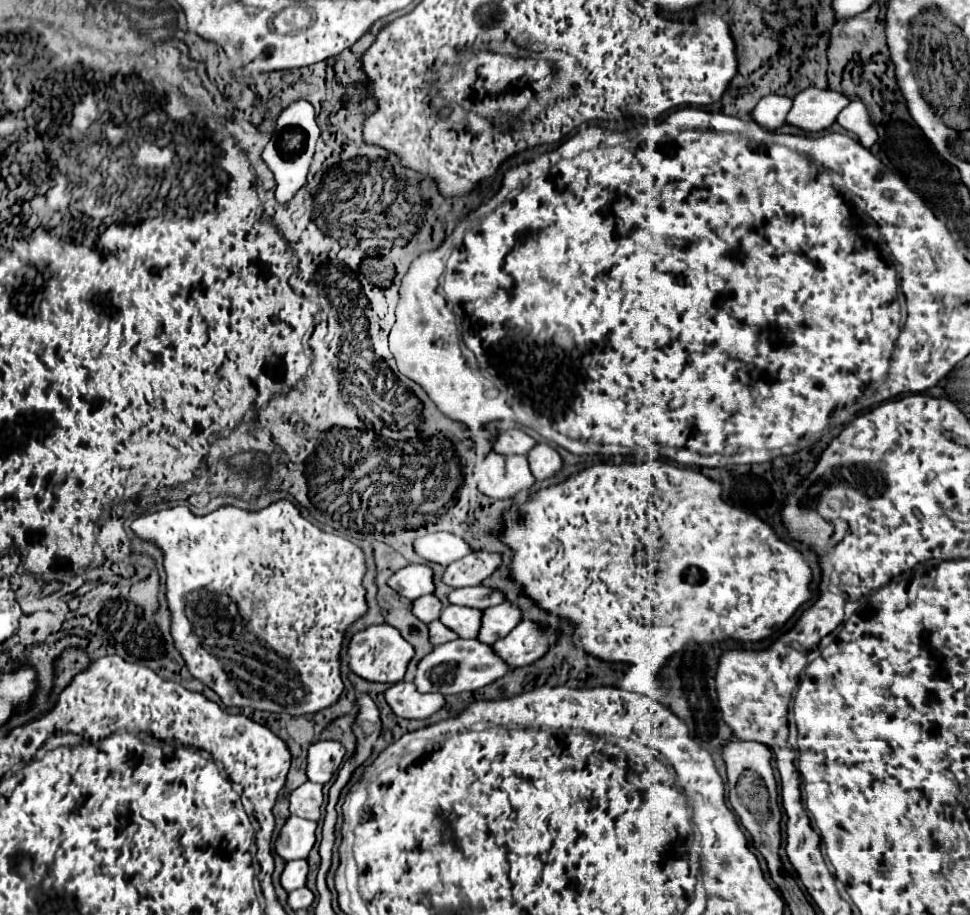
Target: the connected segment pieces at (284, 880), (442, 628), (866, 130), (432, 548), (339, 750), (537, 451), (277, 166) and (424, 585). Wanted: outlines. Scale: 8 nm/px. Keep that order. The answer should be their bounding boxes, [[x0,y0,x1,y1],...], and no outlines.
[[281,860,309,892],[429,620,457,646],[837,102,877,148],[413,532,471,564],[307,740,345,784],[529,444,563,480],[263,100,319,204],[389,564,435,598]]

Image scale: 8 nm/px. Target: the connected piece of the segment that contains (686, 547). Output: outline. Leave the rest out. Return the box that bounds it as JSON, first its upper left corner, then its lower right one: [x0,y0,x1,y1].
[503,460,811,674]

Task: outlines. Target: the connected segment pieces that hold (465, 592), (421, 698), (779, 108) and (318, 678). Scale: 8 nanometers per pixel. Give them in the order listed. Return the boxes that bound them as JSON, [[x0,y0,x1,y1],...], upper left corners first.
[[449,586,505,610],[385,682,447,718],[751,94,793,132],[131,500,369,716]]

